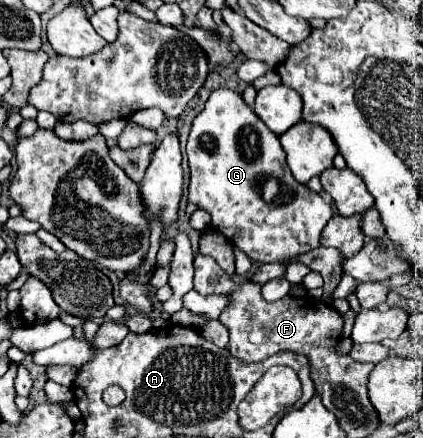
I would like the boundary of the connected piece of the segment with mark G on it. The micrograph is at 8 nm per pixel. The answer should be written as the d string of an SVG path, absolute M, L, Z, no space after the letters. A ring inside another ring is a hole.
M217 88L211 92L209 100L205 102L203 112L199 112L191 124L191 132L187 138L187 160L189 160L189 192L187 200L197 204L199 208L211 214L211 228L221 232L229 238L237 248L241 248L253 262L281 262L289 256L297 256L305 250L319 248L321 230L331 220L333 212L331 206L307 186L299 182L291 182L295 186L293 200L287 204L267 204L259 196L259 182L265 178L285 178L287 164L285 152L279 144L279 138L265 126L265 122L245 104L241 94L229 88ZM207 144L213 144L215 150L207 150Z

